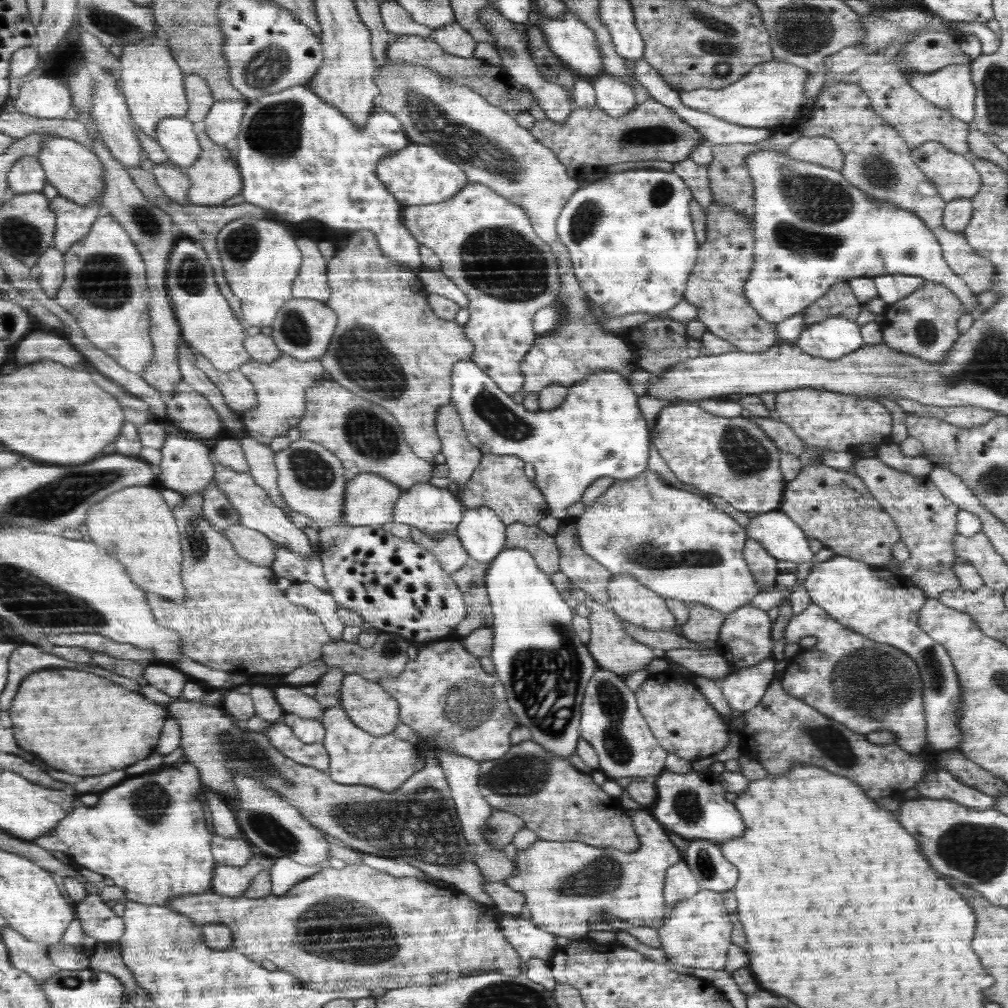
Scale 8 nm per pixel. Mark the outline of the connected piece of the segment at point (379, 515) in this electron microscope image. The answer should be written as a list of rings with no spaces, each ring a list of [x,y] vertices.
[[[370,472],[351,478],[346,486],[343,522],[348,527],[382,527],[392,521],[395,502],[403,490]]]

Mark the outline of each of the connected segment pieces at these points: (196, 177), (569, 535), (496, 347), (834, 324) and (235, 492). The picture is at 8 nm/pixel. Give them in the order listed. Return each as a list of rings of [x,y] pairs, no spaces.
[[[206,130],[199,133],[199,139],[203,146],[201,159],[193,167],[186,169],[193,182],[190,201],[194,205],[222,206],[227,200],[238,195],[240,190],[243,190],[242,178],[240,178],[240,172],[238,172],[238,166],[236,166],[236,159],[230,155],[230,151],[225,145],[221,145],[215,139],[212,139]]]
[[[563,521],[554,537],[561,556],[559,570],[584,590],[589,600],[606,603],[609,600],[607,584],[613,574],[582,550],[576,527]]]
[[[466,183],[466,186],[449,200],[419,206],[404,206],[405,224],[411,234],[438,256],[441,271],[467,296],[470,317],[463,327],[475,346],[471,361],[487,371],[495,383],[512,396],[521,392],[525,377],[520,364],[530,352],[538,336],[534,330],[536,314],[552,305],[562,288],[559,263],[551,248],[535,233],[534,224],[522,207],[496,194],[485,184]]]
[[[828,318],[827,321],[803,328],[795,344],[808,354],[836,360],[864,346],[865,342],[855,320]]]
[[[217,463],[216,474],[217,486],[214,488],[223,490],[230,497],[230,500],[235,503],[236,510],[241,515],[240,525],[252,530],[258,530],[282,547],[286,547],[292,550],[292,552],[304,555],[305,557],[318,554],[318,550],[312,545],[310,538],[307,537],[307,533],[300,530],[291,521],[282,507],[272,501],[267,491],[255,482],[255,479],[248,471],[232,470],[232,468],[226,468],[224,464]]]

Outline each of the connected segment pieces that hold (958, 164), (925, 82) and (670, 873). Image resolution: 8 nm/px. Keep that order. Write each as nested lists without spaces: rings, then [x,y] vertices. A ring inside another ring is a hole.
[[[930,141],[912,150],[914,161],[935,183],[946,202],[976,197],[983,187],[982,175],[962,154],[956,154],[940,142]]]
[[[950,65],[926,74],[914,72],[906,79],[928,102],[973,125],[974,96],[978,96],[978,90],[974,90],[968,66]]]
[[[684,859],[667,870],[667,880],[663,888],[667,908],[672,909],[677,902],[694,896],[698,891],[698,883]]]

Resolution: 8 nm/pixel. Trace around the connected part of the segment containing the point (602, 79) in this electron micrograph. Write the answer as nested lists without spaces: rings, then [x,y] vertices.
[[[606,70],[590,83],[595,90],[596,105],[613,117],[629,113],[638,103],[632,87]]]

